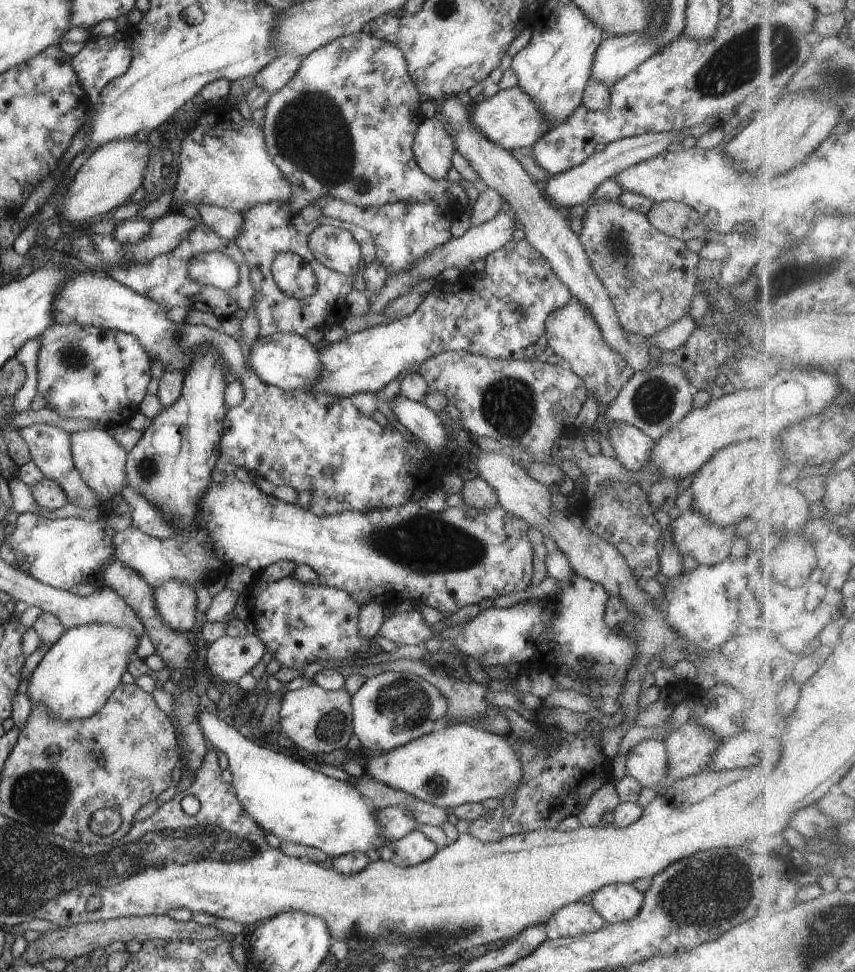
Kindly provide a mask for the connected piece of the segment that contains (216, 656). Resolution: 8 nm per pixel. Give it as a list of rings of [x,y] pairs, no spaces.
[[[256,633],[241,637],[222,635],[206,648],[208,676],[220,678],[222,682],[236,681],[248,674],[266,654],[264,643]]]

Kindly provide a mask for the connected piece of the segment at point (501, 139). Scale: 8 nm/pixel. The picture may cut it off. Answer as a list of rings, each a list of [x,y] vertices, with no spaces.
[[[518,86],[500,89],[494,96],[478,104],[470,104],[471,121],[476,128],[507,151],[533,144],[548,130],[549,121],[543,116],[534,101]]]

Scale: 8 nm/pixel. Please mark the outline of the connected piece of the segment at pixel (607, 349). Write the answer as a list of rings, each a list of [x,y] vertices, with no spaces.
[[[574,297],[565,307],[559,308],[546,317],[545,335],[550,348],[562,357],[561,364],[574,371],[574,374],[583,380],[588,395],[594,395],[599,404],[607,404],[607,408],[635,373],[626,359],[623,359],[623,356],[604,340],[594,315],[586,305]]]

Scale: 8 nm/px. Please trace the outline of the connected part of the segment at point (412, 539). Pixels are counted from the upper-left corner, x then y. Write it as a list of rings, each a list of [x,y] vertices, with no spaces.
[[[230,476],[230,478],[226,478],[223,482],[212,482],[209,484],[207,491],[199,502],[196,518],[185,533],[194,535],[201,528],[204,528],[208,532],[208,538],[211,541],[213,550],[217,552],[217,556],[227,565],[242,564],[242,566],[248,566],[254,573],[263,572],[265,568],[278,561],[294,561],[298,565],[308,565],[314,569],[314,572],[318,573],[320,585],[336,587],[347,592],[361,607],[372,601],[387,606],[392,603],[400,604],[406,600],[410,600],[415,605],[425,603],[440,612],[455,613],[463,606],[478,604],[481,600],[486,600],[486,598],[496,599],[500,596],[506,596],[510,592],[522,591],[531,584],[530,580],[532,580],[533,546],[530,544],[529,536],[527,535],[530,526],[525,520],[508,512],[502,506],[491,509],[475,509],[465,503],[459,508],[448,507],[445,511],[432,513],[422,507],[419,500],[414,500],[397,507],[366,509],[365,511],[344,511],[338,515],[317,517],[313,512],[301,509],[294,503],[287,503],[264,494],[254,482],[243,483]]]

